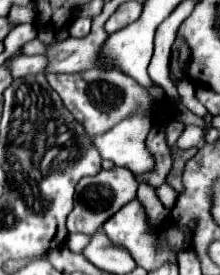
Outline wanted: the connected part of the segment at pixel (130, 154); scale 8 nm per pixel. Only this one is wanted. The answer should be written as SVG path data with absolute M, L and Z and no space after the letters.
M136 108L110 132L94 136L92 140L104 160L112 160L116 166L130 168L138 176L154 168L154 160L146 148L146 136L154 124L156 120L150 120L142 108Z

